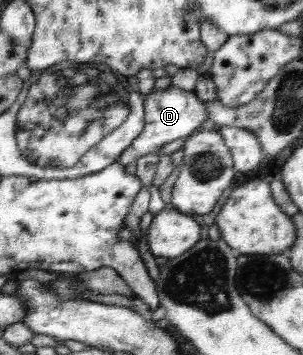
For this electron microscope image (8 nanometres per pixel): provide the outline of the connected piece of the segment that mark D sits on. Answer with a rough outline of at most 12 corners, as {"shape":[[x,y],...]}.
{"shape":[[195,91],[145,95],[147,124],[116,160],[127,165],[209,117]]}

